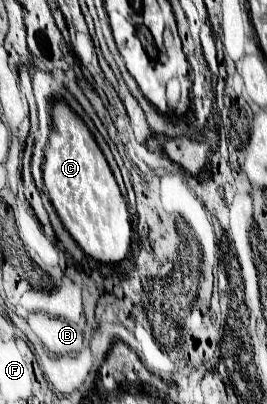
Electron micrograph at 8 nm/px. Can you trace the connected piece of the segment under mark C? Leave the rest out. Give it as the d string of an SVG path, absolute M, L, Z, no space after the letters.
M66 101L52 107L52 133L42 169L48 197L82 251L102 263L122 261L128 255L132 235L126 201L96 139Z

